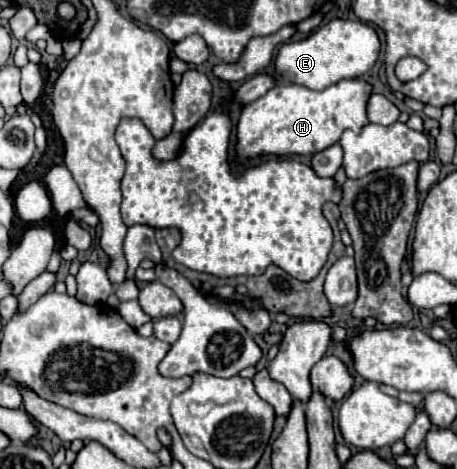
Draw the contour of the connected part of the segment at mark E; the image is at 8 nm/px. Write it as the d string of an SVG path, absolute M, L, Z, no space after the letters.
M331 20L301 40L285 42L275 56L275 72L287 82L323 90L345 78L359 78L371 70L379 56L381 44L377 32L359 20Z

